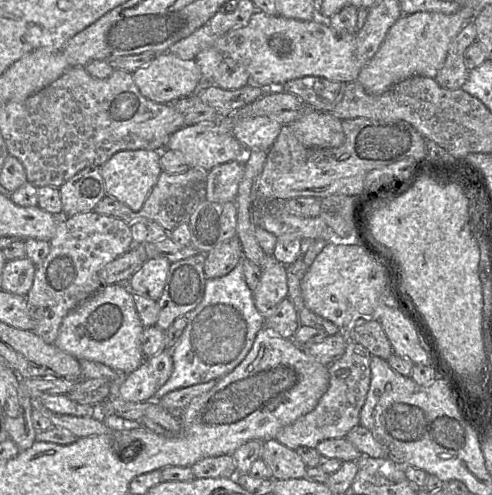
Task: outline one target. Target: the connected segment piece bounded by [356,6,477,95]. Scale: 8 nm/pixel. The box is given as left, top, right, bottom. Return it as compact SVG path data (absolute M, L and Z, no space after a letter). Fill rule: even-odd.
M461 6L454 14L416 12L402 15L390 27L376 54L363 65L356 81L367 93L380 95L412 76L434 79L445 62L450 43L476 13L470 7Z

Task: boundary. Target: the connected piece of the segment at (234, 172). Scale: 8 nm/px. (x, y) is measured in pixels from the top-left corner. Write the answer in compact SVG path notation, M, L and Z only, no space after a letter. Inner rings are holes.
M230 161L213 167L206 175L203 198L210 202L234 201L244 174L244 163Z

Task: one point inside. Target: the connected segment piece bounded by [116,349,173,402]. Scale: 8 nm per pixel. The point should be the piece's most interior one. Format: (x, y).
(141, 385)

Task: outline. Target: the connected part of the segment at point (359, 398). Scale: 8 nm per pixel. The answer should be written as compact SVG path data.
M348 342L343 355L328 366L329 385L317 406L293 423L283 427L275 439L296 450L300 446L316 448L323 440L345 438L354 427L360 425L360 411L370 386L371 354L362 345Z

